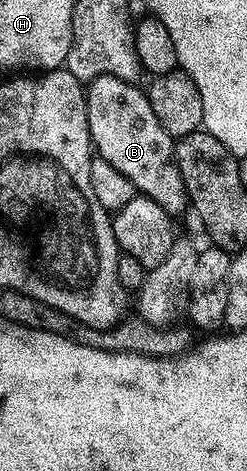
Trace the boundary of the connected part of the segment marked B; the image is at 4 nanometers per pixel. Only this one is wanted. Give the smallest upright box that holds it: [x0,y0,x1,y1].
[85,75,187,215]

